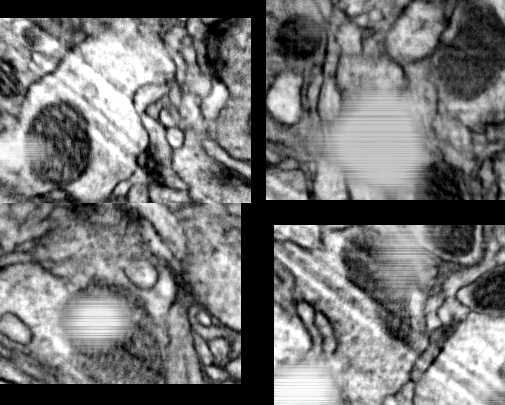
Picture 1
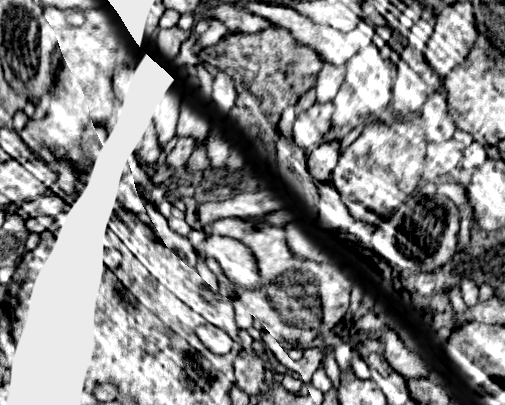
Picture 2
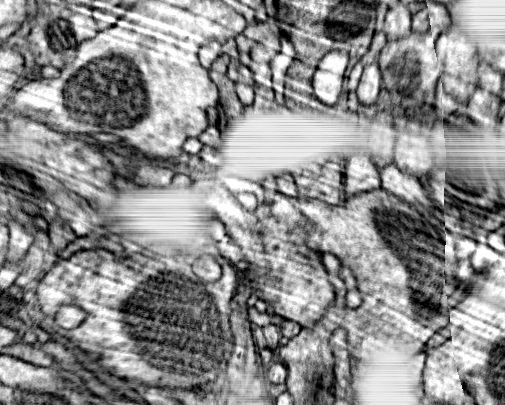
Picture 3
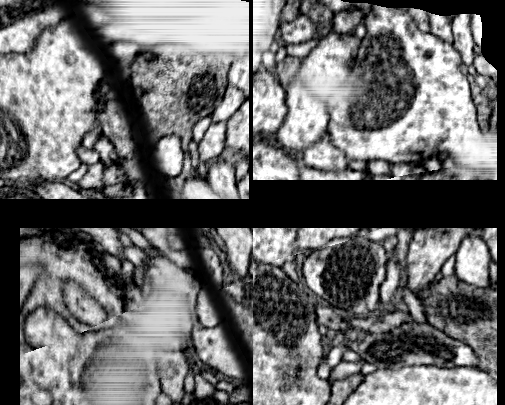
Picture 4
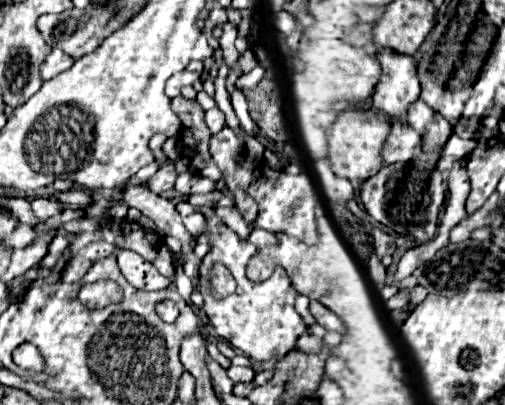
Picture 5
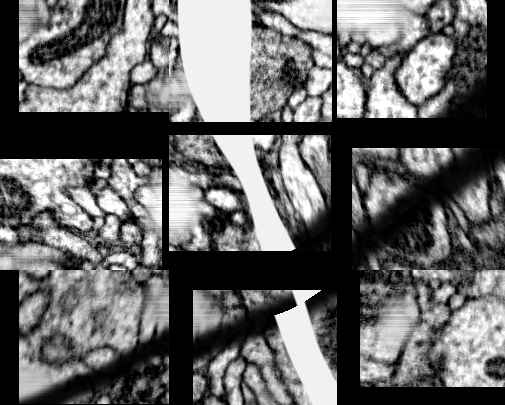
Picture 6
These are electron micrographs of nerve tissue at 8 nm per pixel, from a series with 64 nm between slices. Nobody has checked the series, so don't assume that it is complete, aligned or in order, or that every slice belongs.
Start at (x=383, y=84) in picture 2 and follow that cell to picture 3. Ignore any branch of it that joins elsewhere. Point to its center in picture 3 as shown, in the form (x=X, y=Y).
(x=414, y=65)

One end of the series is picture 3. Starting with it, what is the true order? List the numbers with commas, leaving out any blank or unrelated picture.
3, 1, 5, 4, 6, 2

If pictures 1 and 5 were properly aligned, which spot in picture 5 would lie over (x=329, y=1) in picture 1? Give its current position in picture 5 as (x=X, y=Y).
(x=297, y=30)

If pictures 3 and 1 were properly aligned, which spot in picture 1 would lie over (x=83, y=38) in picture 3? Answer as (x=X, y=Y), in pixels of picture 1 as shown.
(x=30, y=84)

